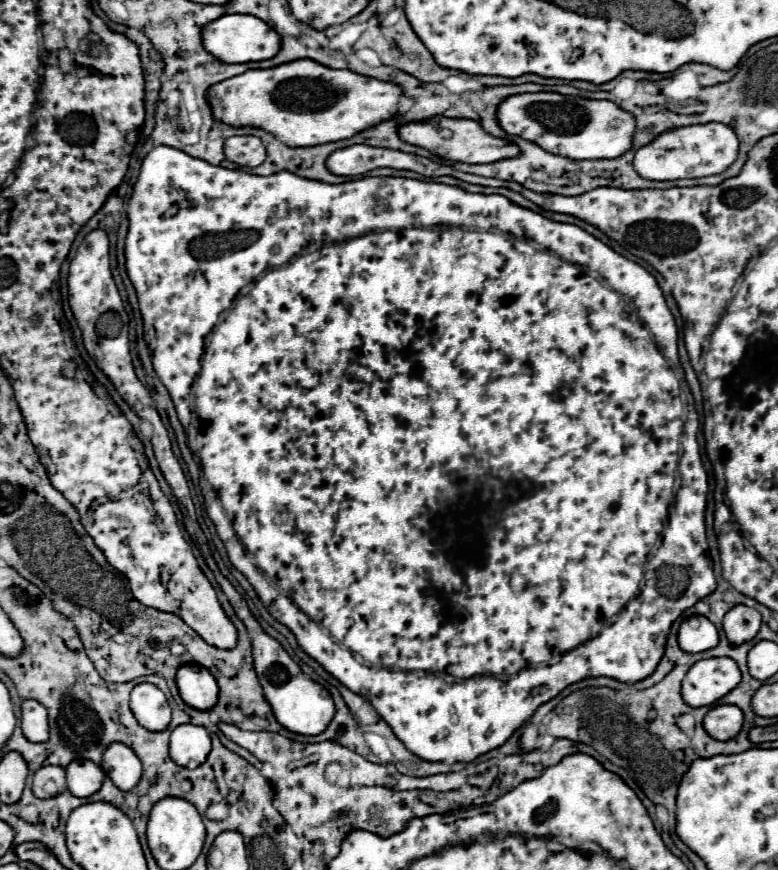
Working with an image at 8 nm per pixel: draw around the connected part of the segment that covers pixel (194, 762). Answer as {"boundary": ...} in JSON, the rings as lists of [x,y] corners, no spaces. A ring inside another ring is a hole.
{"boundary":[[[192,723],[178,725],[170,735],[170,759],[176,765],[196,769],[210,753],[210,735],[204,727]]]}

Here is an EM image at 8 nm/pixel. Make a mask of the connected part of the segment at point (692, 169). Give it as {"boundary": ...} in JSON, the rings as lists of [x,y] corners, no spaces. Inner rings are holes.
{"boundary":[[[706,123],[706,125],[690,125],[680,127],[672,131],[664,131],[658,135],[650,145],[636,151],[634,157],[634,169],[654,181],[666,181],[666,179],[680,179],[680,177],[710,177],[718,175],[724,169],[728,169],[734,159],[738,157],[740,141],[724,123]],[[656,147],[656,149],[650,149]]]}

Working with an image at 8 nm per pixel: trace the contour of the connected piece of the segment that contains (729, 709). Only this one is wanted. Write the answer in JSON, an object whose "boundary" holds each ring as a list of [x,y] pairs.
{"boundary":[[[716,705],[704,717],[706,733],[716,741],[728,741],[742,729],[742,711],[736,705]]]}

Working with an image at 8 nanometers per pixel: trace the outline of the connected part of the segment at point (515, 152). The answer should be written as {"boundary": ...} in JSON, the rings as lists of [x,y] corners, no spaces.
{"boundary":[[[434,117],[432,121],[408,123],[408,125],[400,127],[400,139],[406,143],[424,147],[442,159],[460,161],[460,163],[496,163],[496,161],[520,155],[520,149],[514,143],[508,143],[506,139],[492,137],[490,133],[486,133],[482,129],[482,125],[478,121],[472,121],[472,119]]]}

